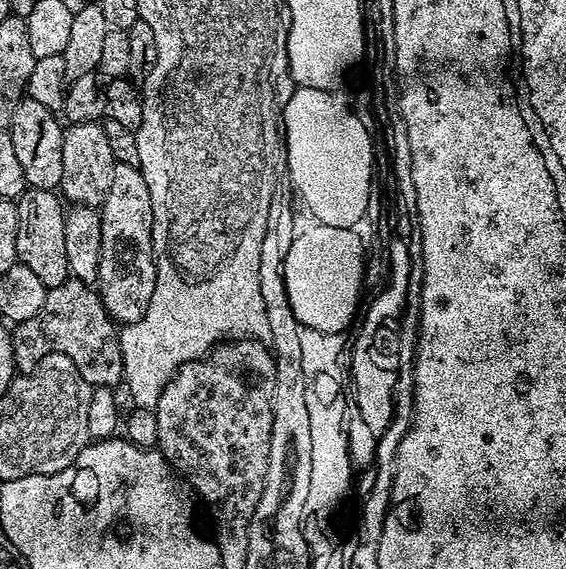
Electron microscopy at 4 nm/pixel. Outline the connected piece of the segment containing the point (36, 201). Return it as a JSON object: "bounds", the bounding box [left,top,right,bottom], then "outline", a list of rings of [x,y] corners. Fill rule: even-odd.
{"bounds":[17,190,69,287],"outline":[[[24,190],[17,199],[18,265],[32,270],[47,287],[61,285],[69,278],[65,260],[65,202],[55,190]]]}

